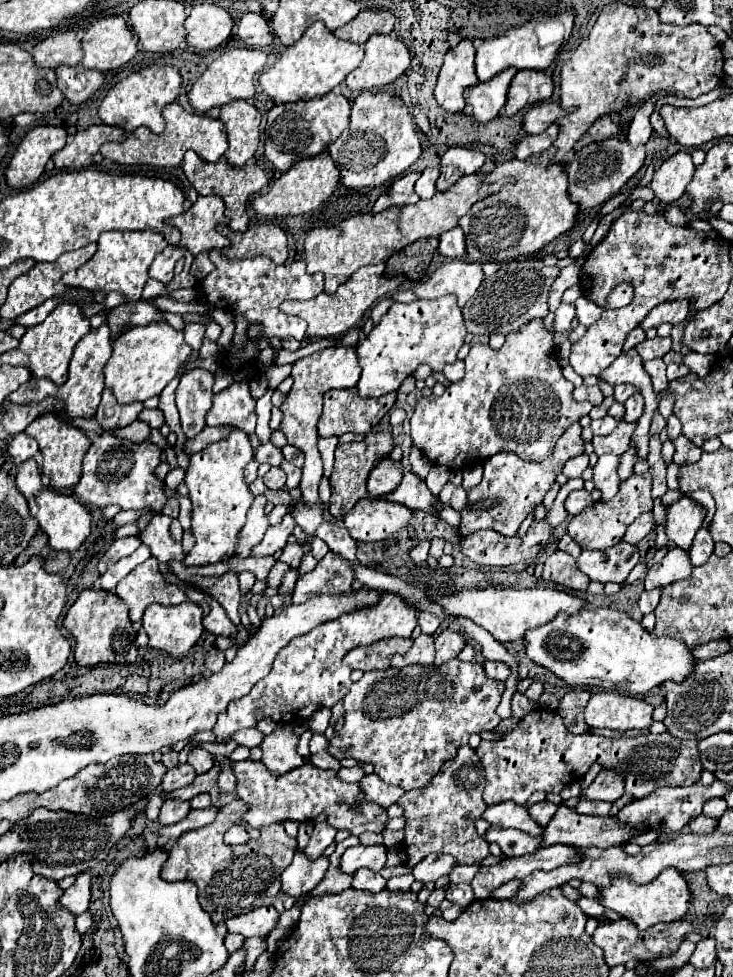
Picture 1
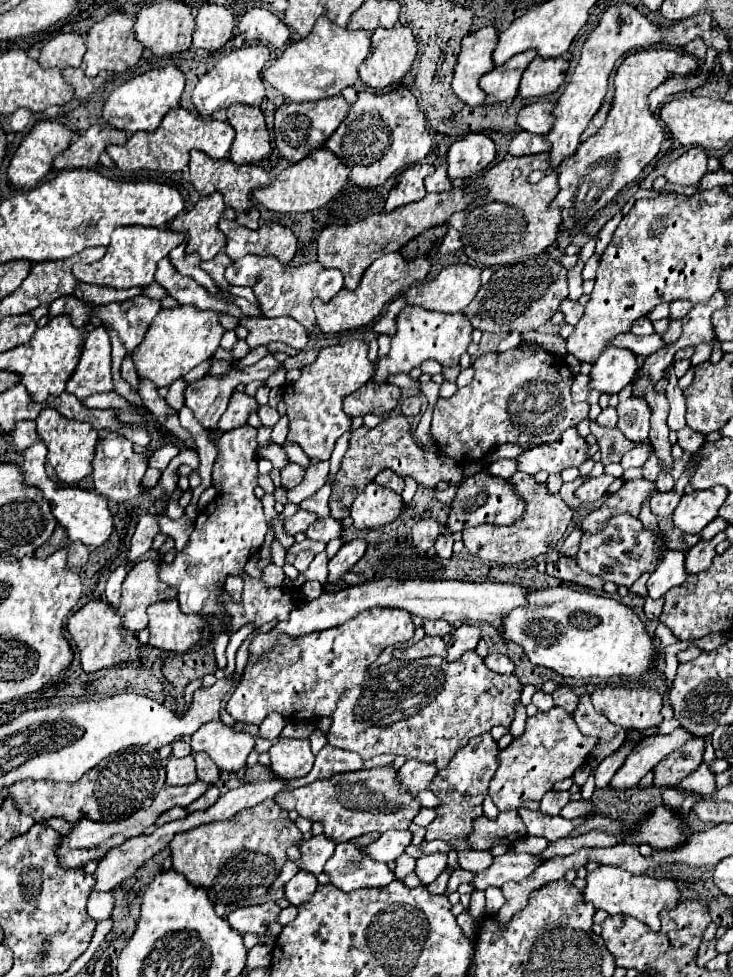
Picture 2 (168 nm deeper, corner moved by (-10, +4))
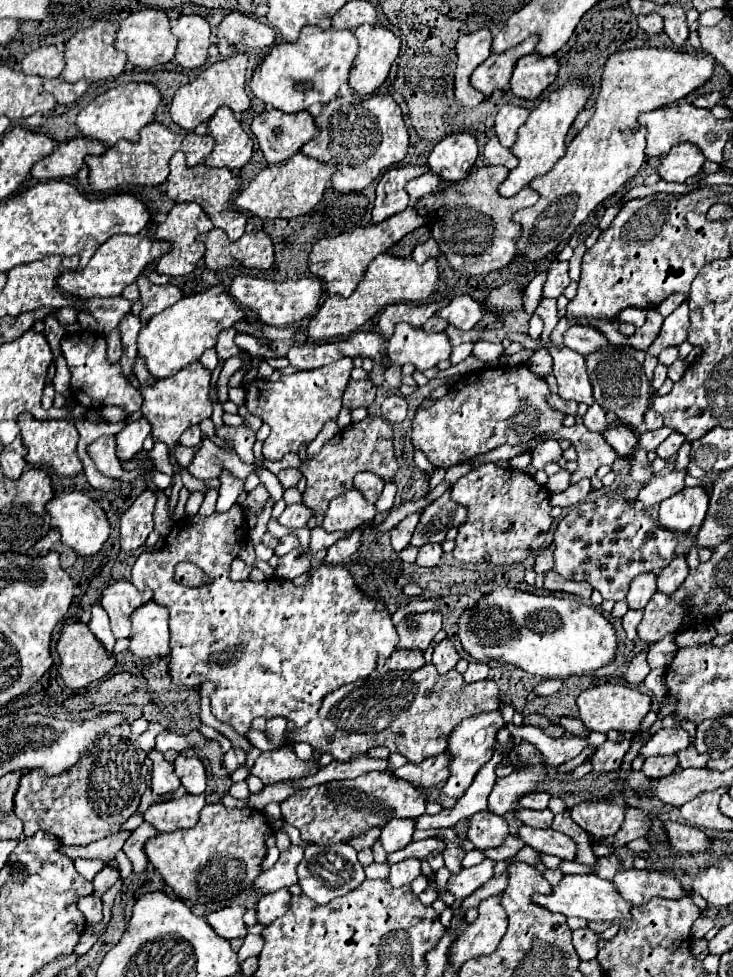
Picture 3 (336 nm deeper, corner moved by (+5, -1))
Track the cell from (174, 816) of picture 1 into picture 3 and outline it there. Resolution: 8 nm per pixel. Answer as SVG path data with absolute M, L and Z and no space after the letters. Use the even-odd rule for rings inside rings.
M142 823L136 831L132 831L132 835L128 837L128 841L124 843L124 853L126 857L132 861L134 873L144 873L148 867L148 859L144 855L144 843L156 835L156 829L150 827L150 823Z

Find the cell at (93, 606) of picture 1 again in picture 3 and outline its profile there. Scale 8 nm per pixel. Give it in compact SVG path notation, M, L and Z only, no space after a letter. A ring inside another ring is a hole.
M84 623L66 625L56 645L56 651L60 655L60 677L64 679L68 689L86 689L92 681L102 679L114 667L114 657L106 653L106 649L100 645L100 641L92 635L92 631Z

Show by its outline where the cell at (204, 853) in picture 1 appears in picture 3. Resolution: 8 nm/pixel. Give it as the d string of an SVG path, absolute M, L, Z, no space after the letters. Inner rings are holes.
M222 803L206 805L192 829L160 833L144 843L144 853L176 897L188 903L226 901L252 883L266 855L266 839L272 827L254 809L226 809Z

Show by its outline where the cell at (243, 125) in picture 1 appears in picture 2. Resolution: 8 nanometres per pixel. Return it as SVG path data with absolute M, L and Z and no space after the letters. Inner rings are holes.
M233 104L227 108L227 122L237 132L229 152L229 158L235 164L253 164L267 156L271 150L269 132L259 108L249 104Z

